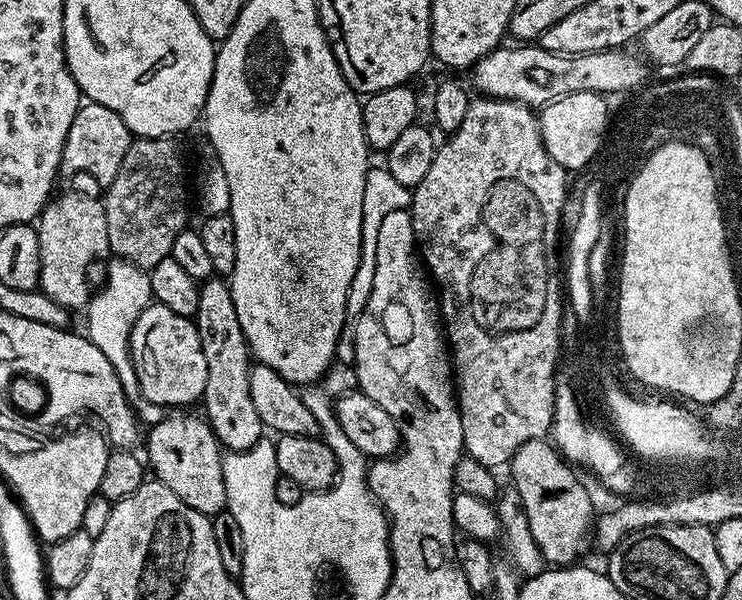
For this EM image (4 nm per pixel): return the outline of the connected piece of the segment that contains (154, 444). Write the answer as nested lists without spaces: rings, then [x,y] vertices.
[[[168,414],[163,420],[151,425],[146,432],[146,460],[155,479],[174,490],[174,494],[178,494],[178,498],[182,498],[186,506],[211,518],[226,508],[226,482],[222,474],[224,456],[207,420],[196,416]]]

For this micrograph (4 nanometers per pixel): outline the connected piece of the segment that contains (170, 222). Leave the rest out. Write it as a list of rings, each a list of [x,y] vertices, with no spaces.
[[[168,138],[133,139],[130,150],[126,150],[126,158],[122,158],[122,166],[118,166],[118,174],[114,174],[114,182],[106,185],[105,192],[108,193],[103,193],[102,196],[109,253],[145,270],[150,270],[158,266],[158,262],[169,259],[174,238],[178,238],[178,234],[189,227],[190,184],[189,181],[188,184],[184,181],[184,160],[172,143]]]

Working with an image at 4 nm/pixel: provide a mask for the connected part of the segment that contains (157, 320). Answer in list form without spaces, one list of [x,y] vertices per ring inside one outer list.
[[[155,302],[146,306],[128,335],[132,365],[138,376],[140,395],[161,406],[192,404],[206,390],[206,357],[202,355],[202,338],[198,338],[195,319],[174,314],[167,306]]]

